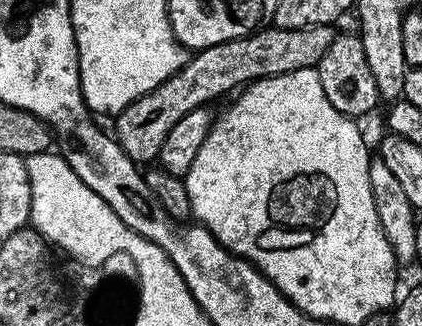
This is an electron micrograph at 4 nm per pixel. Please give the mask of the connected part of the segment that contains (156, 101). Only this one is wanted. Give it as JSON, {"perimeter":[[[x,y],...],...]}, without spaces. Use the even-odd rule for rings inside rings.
{"perimeter":[[[269,25],[254,31],[252,35],[204,47],[202,51],[186,58],[185,66],[180,67],[171,77],[167,77],[167,81],[163,81],[143,97],[131,101],[131,105],[116,112],[117,144],[133,163],[152,164],[160,156],[163,141],[167,141],[167,133],[171,133],[171,128],[182,117],[187,117],[191,109],[212,104],[212,99],[217,99],[228,91],[236,92],[257,79],[316,67],[323,53],[331,49],[335,38],[333,30],[329,25],[303,29],[279,29]]]}

